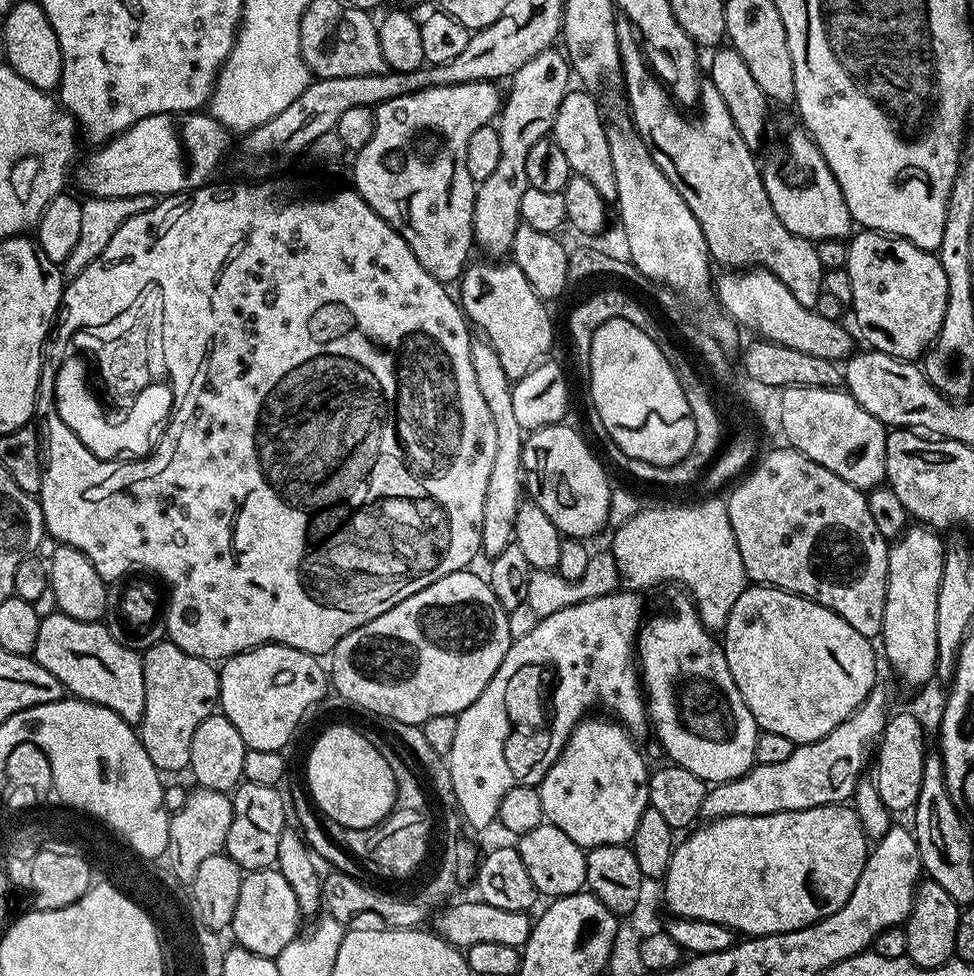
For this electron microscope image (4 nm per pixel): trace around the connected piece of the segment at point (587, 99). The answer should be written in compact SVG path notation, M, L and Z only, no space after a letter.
M569 90L562 98L562 106L558 106L558 114L552 120L550 136L566 154L571 171L586 178L586 182L590 182L590 186L594 186L594 190L598 190L598 194L602 194L604 200L612 202L616 198L616 183L614 162L610 158L610 142L606 142L606 121L602 115L601 105L598 100L596 104L595 98L592 97L595 95L588 90L580 91L584 92Z

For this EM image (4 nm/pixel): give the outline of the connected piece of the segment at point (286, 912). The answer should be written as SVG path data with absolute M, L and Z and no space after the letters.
M275 867L259 868L257 872L248 872L245 875L242 890L238 890L238 906L234 906L234 918L230 929L230 935L236 939L233 941L239 947L252 951L256 955L274 958L278 954L282 954L284 947L290 946L290 942L296 939L301 931L300 923L302 923L302 917L298 898L294 898L294 890L291 888L290 882L286 882L286 878L282 878L279 870Z

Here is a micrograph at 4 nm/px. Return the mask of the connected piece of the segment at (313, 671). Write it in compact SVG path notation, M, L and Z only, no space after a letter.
M262 644L259 648L252 648L248 652L240 652L237 656L229 656L223 661L220 673L220 702L219 707L222 709L223 715L230 718L230 722L234 722L234 726L238 730L238 734L242 734L245 744L254 750L274 750L275 752L287 749L288 739L296 732L296 727L300 724L300 719L319 702L324 696L324 687L327 689L330 684L329 677L326 675L326 668L320 665L321 661L317 657L312 656L309 652L302 650L294 650L285 644Z

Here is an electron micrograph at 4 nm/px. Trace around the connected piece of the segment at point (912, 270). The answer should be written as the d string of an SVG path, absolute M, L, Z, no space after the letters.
M860 230L847 245L847 269L850 274L852 303L850 311L856 315L856 324L864 335L869 349L897 356L900 360L915 361L923 357L932 346L942 318L946 318L946 273L940 265L939 255L922 250L899 236L886 236L882 232Z

